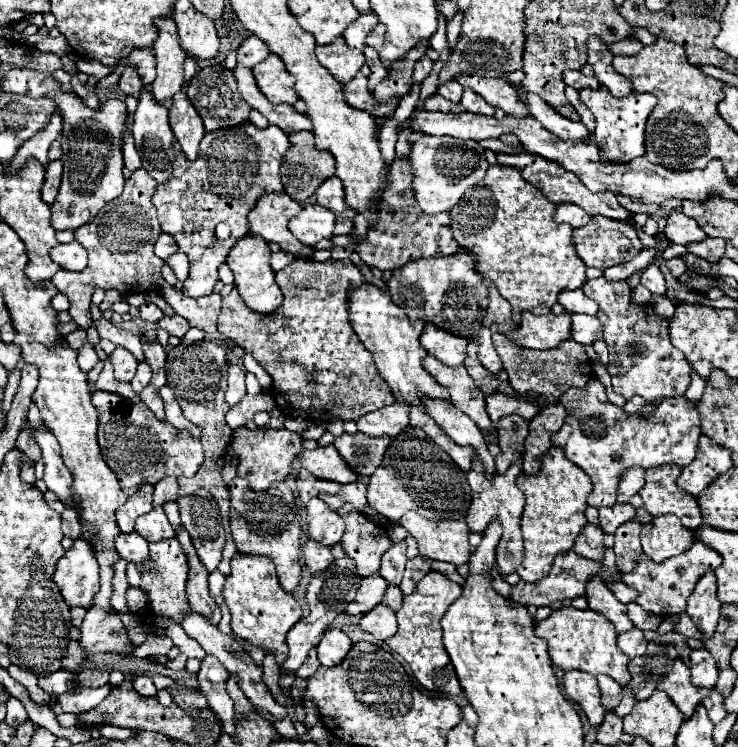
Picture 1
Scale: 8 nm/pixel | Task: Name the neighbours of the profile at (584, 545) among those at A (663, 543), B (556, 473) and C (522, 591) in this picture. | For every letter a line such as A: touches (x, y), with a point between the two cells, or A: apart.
A: apart
B: touches (578, 534)
C: touches (588, 558)

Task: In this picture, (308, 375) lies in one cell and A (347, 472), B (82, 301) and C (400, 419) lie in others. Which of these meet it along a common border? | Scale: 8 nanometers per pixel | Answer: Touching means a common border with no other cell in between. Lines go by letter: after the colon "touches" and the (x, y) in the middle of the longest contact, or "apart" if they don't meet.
A: apart
B: touches (218, 314)
C: touches (375, 409)

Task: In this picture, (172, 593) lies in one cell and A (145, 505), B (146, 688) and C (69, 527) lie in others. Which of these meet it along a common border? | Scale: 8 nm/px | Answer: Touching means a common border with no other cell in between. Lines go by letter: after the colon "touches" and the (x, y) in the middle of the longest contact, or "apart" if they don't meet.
A: apart
B: apart
C: apart

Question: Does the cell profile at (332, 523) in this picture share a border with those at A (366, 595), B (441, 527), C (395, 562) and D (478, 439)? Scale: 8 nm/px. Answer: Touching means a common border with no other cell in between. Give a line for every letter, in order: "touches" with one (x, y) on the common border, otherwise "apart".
A: apart
B: apart
C: apart
D: apart

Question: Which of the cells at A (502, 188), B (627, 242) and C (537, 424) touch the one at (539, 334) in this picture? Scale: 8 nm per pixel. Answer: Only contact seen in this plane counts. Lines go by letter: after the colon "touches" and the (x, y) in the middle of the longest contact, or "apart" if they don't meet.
A: touches (534, 313)
B: apart
C: apart

